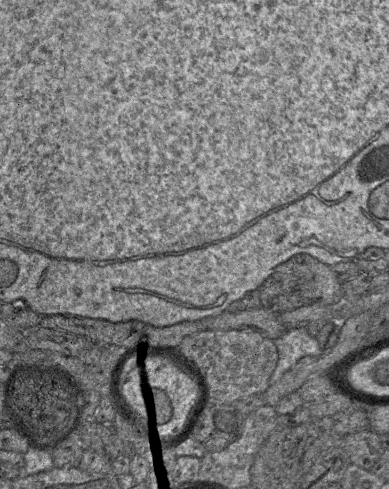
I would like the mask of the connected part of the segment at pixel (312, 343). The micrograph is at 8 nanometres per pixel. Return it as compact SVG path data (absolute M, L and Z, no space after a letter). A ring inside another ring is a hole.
M305 327L289 328L273 341L278 351L278 361L269 385L277 382L301 358L318 356L323 352L316 337L311 336Z

